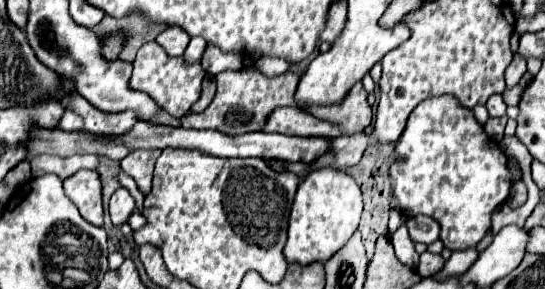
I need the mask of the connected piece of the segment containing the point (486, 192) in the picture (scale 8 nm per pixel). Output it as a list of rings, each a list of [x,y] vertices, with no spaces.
[[[437,96],[421,102],[409,116],[407,126],[395,146],[395,160],[389,168],[389,176],[393,182],[391,196],[399,202],[401,212],[411,218],[419,214],[433,216],[441,224],[441,240],[445,248],[465,250],[475,246],[491,224],[493,210],[509,198],[511,174],[507,168],[507,156],[499,144],[491,142],[483,132],[483,126],[477,122],[473,110],[459,106],[455,98]]]

